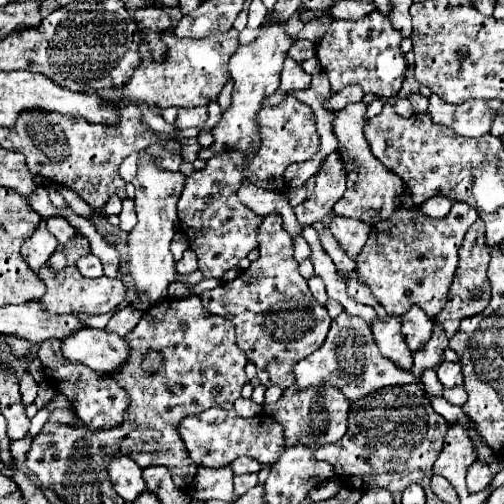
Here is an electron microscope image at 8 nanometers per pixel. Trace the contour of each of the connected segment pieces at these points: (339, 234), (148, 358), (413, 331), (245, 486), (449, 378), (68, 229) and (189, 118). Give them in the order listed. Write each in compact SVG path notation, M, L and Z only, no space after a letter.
M333 217L329 229L333 231L335 239L339 241L339 245L345 249L349 257L357 255L363 249L371 231L371 227L365 225L363 221L347 219L347 217Z
M149 351L149 353L145 355L145 359L143 359L145 371L157 371L159 365L161 365L161 355L159 355L159 351Z
M411 307L403 315L403 337L413 353L421 351L423 345L431 339L431 329L433 319L429 319L419 307Z
M237 475L235 477L235 493L241 497L241 495L245 495L251 487L255 487L257 485L257 475Z
M441 361L437 367L437 375L439 381L443 383L443 387L457 387L461 385L461 365L459 363L451 363L451 361Z
M63 217L47 219L47 225L49 225L49 231L57 237L57 241L59 241L61 247L65 247L67 243L71 243L77 237L77 229L71 227L69 221L65 221Z
M197 107L197 109L179 109L177 115L177 127L187 129L187 127L203 127L207 121L207 107Z

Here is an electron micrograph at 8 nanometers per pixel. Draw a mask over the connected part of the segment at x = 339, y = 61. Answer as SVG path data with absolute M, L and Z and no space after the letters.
M373 11L359 21L333 21L327 33L315 43L315 51L333 91L341 91L343 87L357 83L365 93L389 99L399 93L407 71L401 39L401 33L391 25L391 21L379 11Z

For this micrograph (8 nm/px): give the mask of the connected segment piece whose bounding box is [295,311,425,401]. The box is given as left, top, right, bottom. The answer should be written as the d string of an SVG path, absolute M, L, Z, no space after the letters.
M345 311L333 319L329 335L321 345L321 349L295 365L295 377L297 377L295 385L299 389L305 389L309 385L321 385L321 383L337 385L345 393L345 397L349 397L349 401L355 401L365 393L371 393L373 389L381 389L387 385L417 383L425 391L425 385L419 377L415 377L411 371L403 371L387 357L381 357L381 351L371 333L371 325L365 319L353 317Z

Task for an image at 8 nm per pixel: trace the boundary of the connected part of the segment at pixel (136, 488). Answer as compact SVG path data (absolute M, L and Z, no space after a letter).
M127 455L113 457L107 463L107 473L113 483L113 489L125 501L135 501L147 487L141 479L141 467Z

